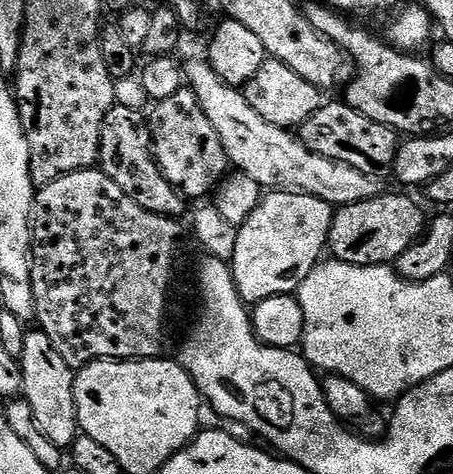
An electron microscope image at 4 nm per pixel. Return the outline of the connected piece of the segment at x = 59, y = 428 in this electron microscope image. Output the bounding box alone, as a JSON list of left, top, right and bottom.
[19,328,82,452]

